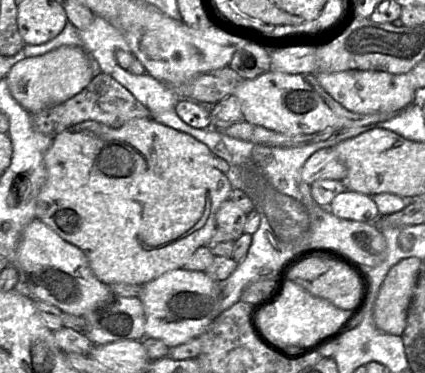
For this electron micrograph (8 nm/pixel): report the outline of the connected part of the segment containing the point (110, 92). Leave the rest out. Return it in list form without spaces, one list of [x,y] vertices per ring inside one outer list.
[[[104,72],[94,76],[81,92],[67,101],[31,115],[34,128],[49,137],[54,137],[71,126],[87,120],[119,128],[131,119],[152,117],[152,113],[127,88]]]

